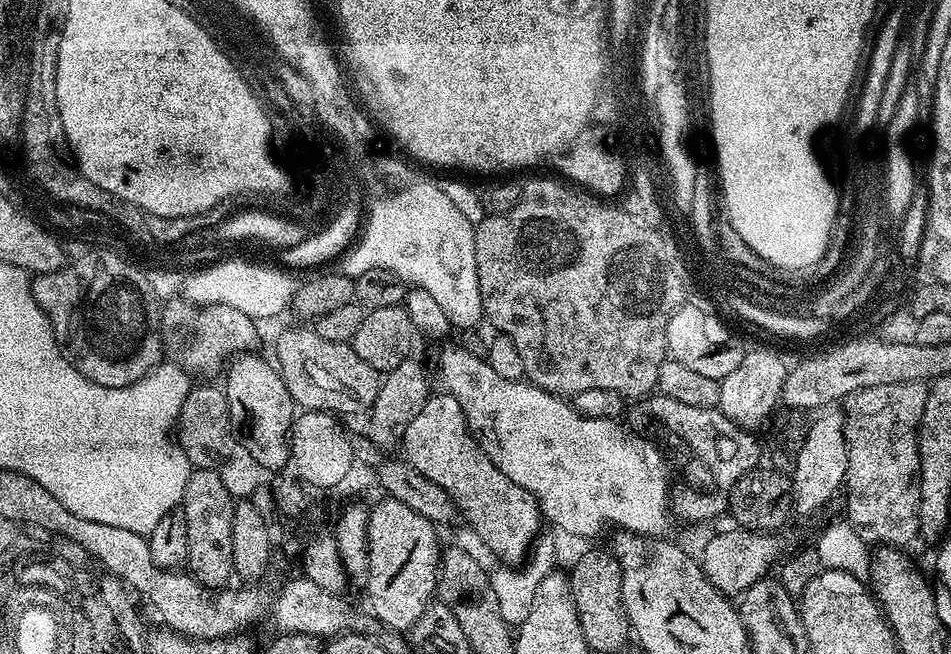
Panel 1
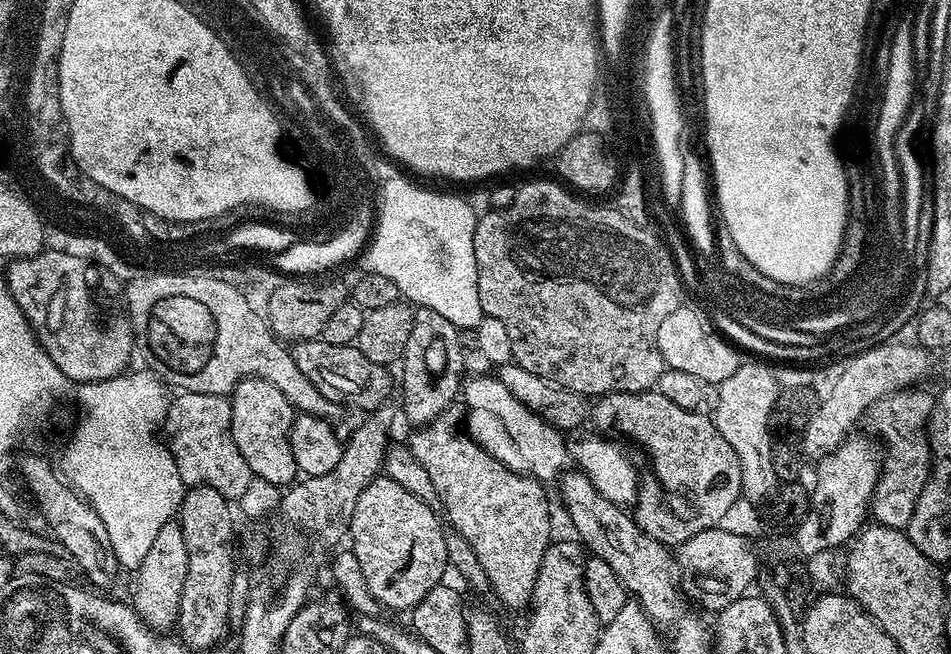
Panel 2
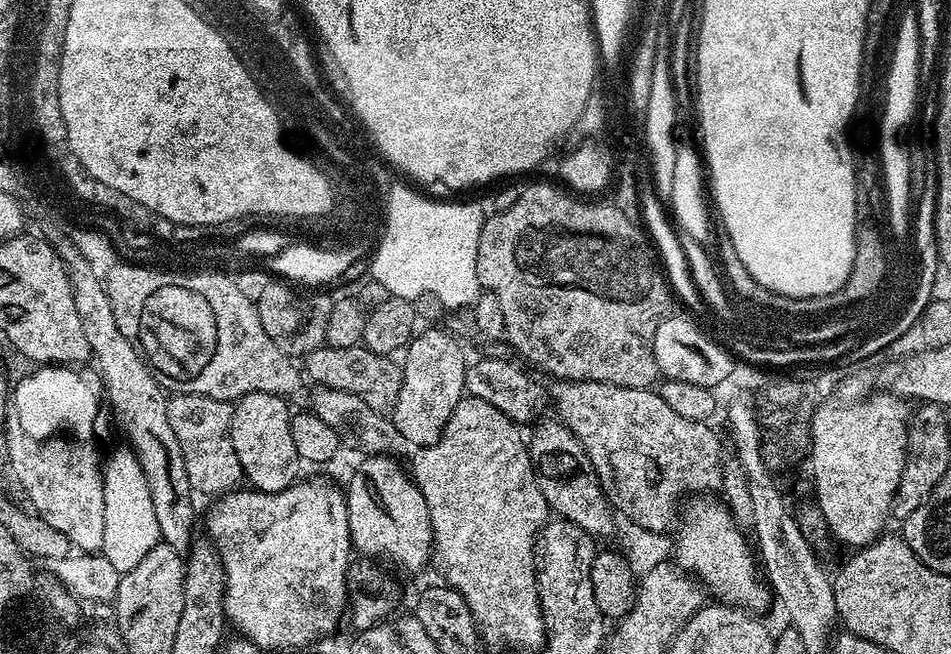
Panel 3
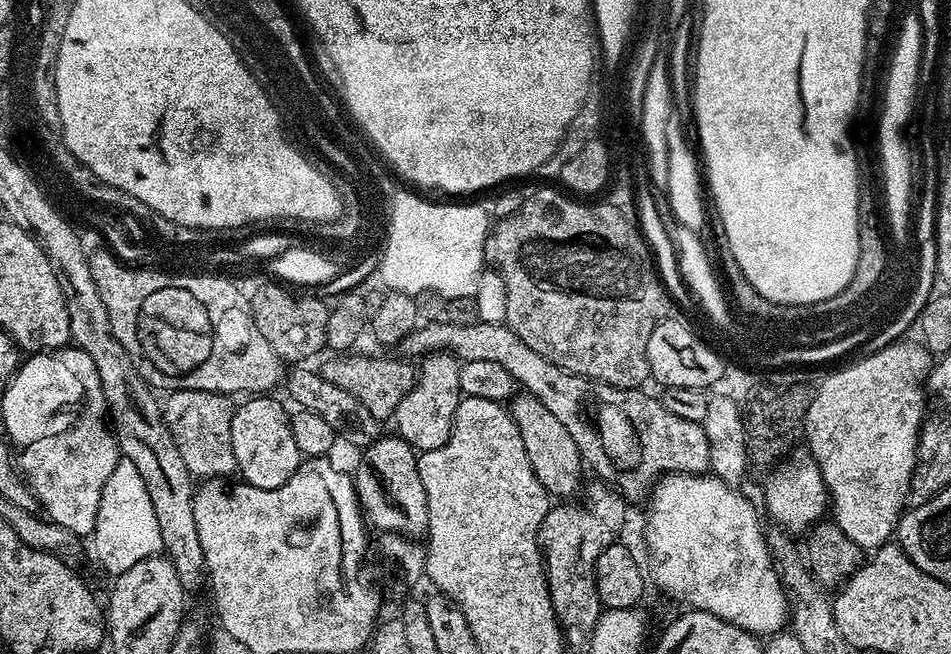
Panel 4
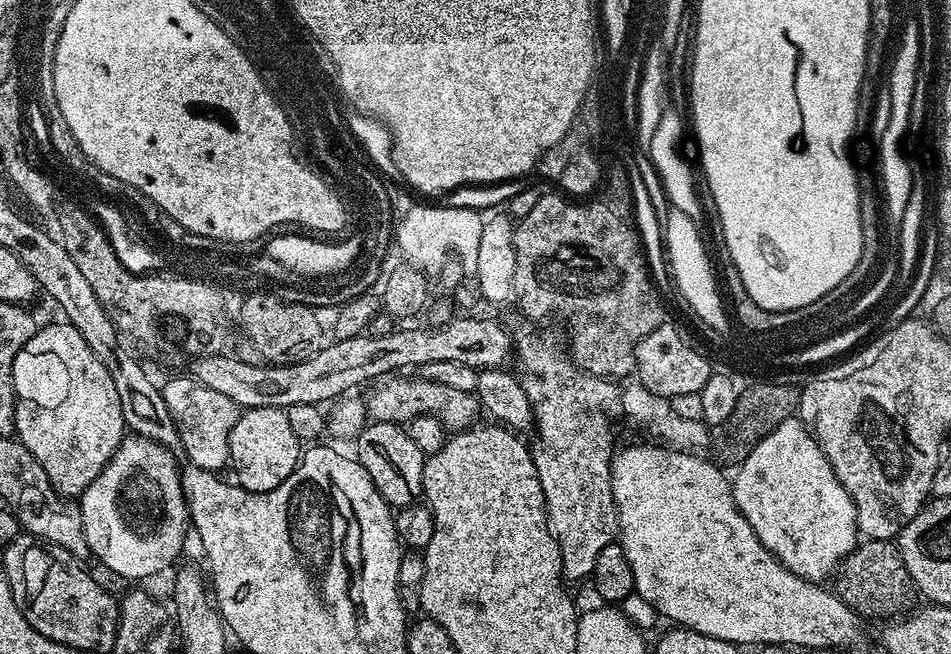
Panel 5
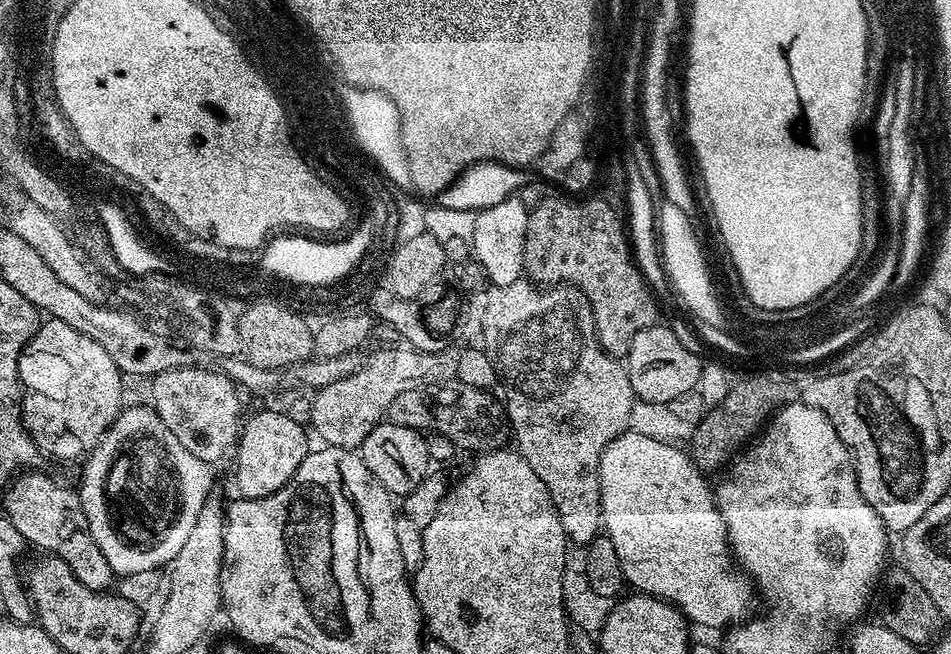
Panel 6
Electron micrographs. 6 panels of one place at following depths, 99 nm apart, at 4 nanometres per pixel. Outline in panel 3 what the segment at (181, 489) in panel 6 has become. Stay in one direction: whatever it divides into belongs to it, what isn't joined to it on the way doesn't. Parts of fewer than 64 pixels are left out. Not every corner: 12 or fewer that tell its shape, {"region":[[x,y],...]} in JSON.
{"region":[[127,446],[102,464],[102,555],[121,574],[161,543],[150,486]]}

